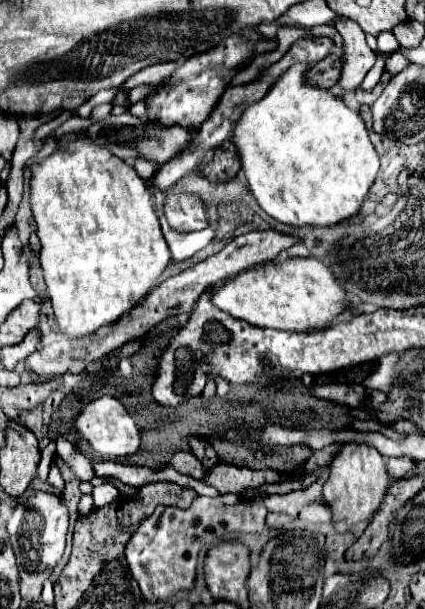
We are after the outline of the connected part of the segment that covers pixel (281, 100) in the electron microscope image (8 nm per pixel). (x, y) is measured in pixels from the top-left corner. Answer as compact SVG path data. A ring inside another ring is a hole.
M306 64L288 68L260 102L246 106L232 130L232 140L240 152L242 172L248 180L250 192L268 216L298 228L332 228L360 212L360 206L380 170L380 160L360 114L350 110L344 100L330 90L306 84L306 72Z

